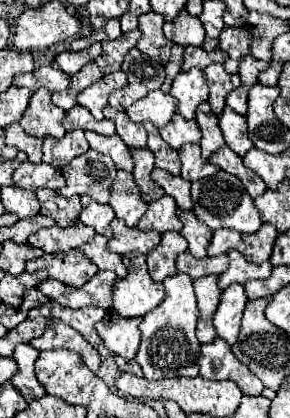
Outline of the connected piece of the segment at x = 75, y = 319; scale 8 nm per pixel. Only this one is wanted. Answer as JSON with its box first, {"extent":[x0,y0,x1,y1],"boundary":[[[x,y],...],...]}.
{"extent":[28,301,106,347],"boundary":[[[48,301],[40,307],[34,307],[28,311],[28,317],[54,317],[64,321],[66,325],[74,327],[76,331],[80,331],[80,335],[94,347],[98,347],[102,343],[102,339],[96,333],[96,323],[104,317],[106,309],[102,307],[80,307],[80,309],[70,309],[70,307],[62,307],[60,303]]]}

